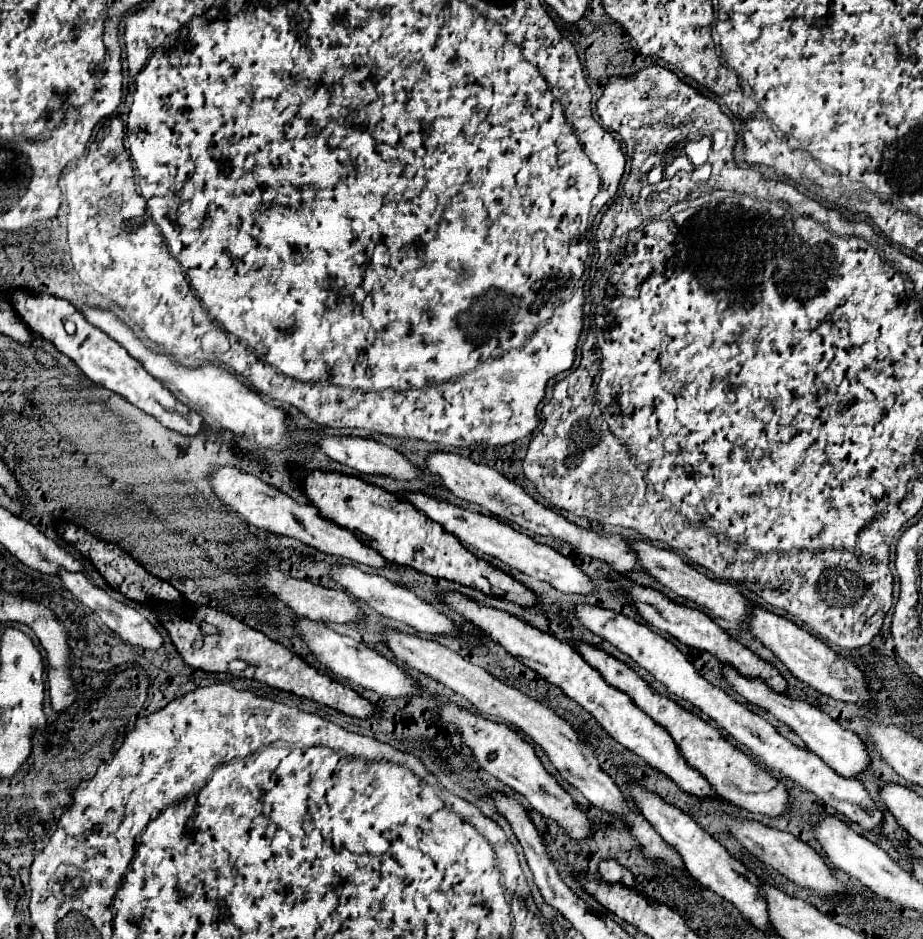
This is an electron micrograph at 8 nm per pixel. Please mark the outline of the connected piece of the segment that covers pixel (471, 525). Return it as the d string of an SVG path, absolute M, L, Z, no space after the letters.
M411 493L403 499L413 503L429 519L443 525L445 531L455 533L455 537L459 541L473 545L481 553L497 557L505 565L529 575L529 577L547 581L549 585L553 585L561 593L573 593L573 595L591 595L591 593L595 593L595 585L591 583L589 575L585 575L571 559L563 557L561 553L557 553L555 549L551 549L547 545L541 545L541 543L533 541L529 535L523 535L523 533L515 531L511 525L507 525L503 521L497 521L497 519L481 515L481 513L473 513L469 509L461 509L461 507L457 507L453 503L447 503L447 501L437 501L435 497L429 497L425 493Z

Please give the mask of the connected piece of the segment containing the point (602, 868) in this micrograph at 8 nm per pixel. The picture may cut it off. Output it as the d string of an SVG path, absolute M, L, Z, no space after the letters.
M603 861L599 865L599 875L605 881L621 881L623 885L633 885L635 887L631 871L627 871L625 867L621 867L617 861Z

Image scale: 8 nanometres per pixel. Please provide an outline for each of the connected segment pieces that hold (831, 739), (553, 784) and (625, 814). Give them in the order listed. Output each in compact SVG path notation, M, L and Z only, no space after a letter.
M723 665L723 677L733 685L733 689L743 695L749 703L755 703L763 709L767 709L769 713L773 713L779 721L783 721L785 725L789 725L807 745L809 751L813 751L817 757L821 757L829 767L833 767L839 775L843 777L855 777L859 773L863 773L865 769L869 769L871 759L869 759L869 751L865 741L861 741L861 737L853 731L843 729L837 721L833 721L827 713L819 711L817 707L805 703L805 701L793 701L787 695L779 695L773 693L769 687L765 687L765 683L759 683L757 679L745 679L739 677L739 673L727 665Z
M455 703L441 705L439 715L445 723L453 723L455 727L461 729L463 739L465 739L467 747L473 751L481 769L491 773L501 783L509 785L515 793L523 795L537 813L555 821L563 829L565 835L569 835L575 841L583 841L593 835L593 825L587 819L587 815L579 809L579 805L571 799L571 795L555 781L555 777L545 771L545 767L541 765L541 761L535 755L533 745L529 745L519 733L515 733L513 729L509 729L503 723L493 723L489 719L483 719L481 715L459 709Z
M385 631L385 637L387 637L387 645L393 651L393 655L399 661L403 661L407 667L417 669L417 671L437 679L439 683L451 687L455 693L461 693L481 713L501 715L501 719L513 723L517 729L521 729L525 735L529 735L547 753L549 761L561 773L561 777L569 785L579 789L583 793L583 797L593 807L597 807L597 809L601 809L601 811L605 811L605 813L625 821L625 825L631 829L633 837L639 843L639 849L641 849L641 853L643 853L643 857L647 861L667 861L671 867L679 869L681 873L687 873L685 863L683 863L679 851L673 845L669 845L667 841L663 841L661 835L653 829L653 825L641 813L633 813L631 811L631 807L627 805L627 799L623 797L623 793L619 791L615 781L599 767L599 761L597 761L593 749L579 739L577 731L565 719L555 715L543 703L527 697L525 693L521 693L519 689L515 689L511 685L501 683L499 679L489 675L485 669L473 665L471 661L463 659L455 651L451 651L451 649L447 649L447 647L435 643L435 641L411 637L411 635L405 635L405 633L399 633L399 631Z

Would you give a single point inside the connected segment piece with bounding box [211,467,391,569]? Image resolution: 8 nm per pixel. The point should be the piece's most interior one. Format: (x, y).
(262, 506)

